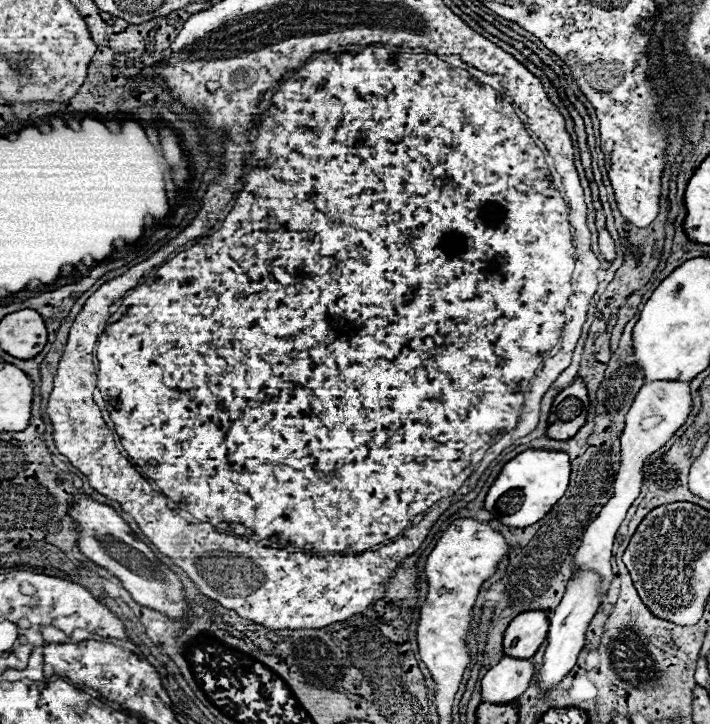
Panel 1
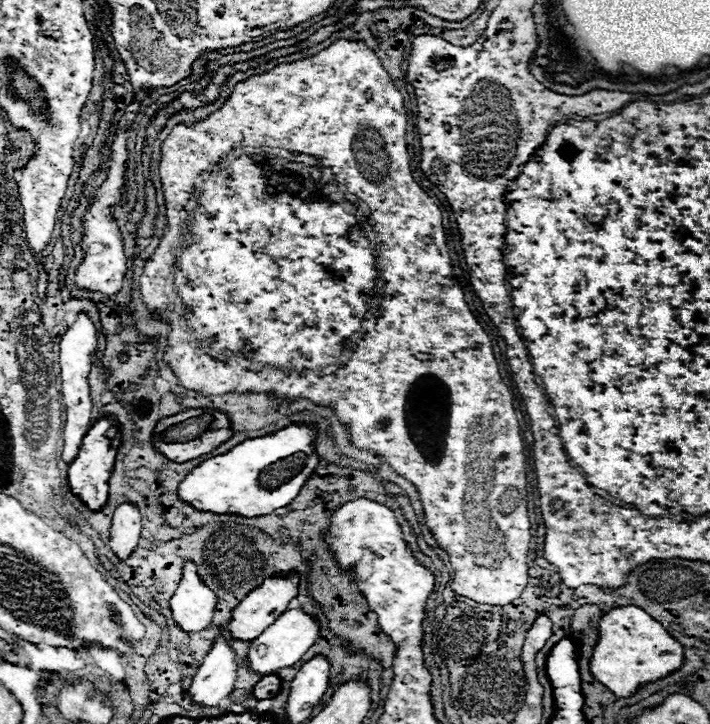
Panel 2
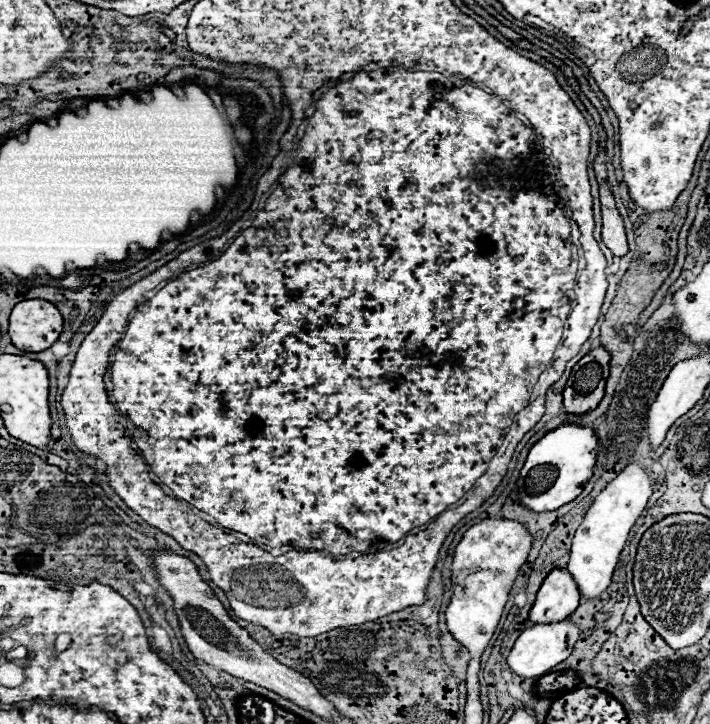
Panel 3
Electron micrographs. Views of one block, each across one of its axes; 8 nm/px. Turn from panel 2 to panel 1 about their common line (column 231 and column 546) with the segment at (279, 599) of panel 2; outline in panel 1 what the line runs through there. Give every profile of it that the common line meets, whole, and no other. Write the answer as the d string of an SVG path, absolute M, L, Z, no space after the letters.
M540 610L518 614L504 632L504 654L512 658L532 658L548 634L548 618Z

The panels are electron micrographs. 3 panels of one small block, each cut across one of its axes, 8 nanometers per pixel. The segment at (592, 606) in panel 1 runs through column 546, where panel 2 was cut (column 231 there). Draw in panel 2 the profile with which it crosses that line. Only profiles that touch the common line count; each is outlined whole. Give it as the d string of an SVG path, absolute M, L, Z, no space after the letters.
M218 626L220 634L216 636L210 652L206 654L202 666L192 678L192 698L198 704L216 706L234 690L236 682L236 652L230 646L230 632L226 626Z

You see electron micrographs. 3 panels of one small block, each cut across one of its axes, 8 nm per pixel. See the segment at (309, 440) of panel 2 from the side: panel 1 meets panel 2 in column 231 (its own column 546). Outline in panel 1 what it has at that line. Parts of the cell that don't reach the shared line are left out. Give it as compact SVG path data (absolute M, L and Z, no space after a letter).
M526 450L510 460L494 484L490 486L484 510L488 510L498 522L510 528L526 528L544 518L552 506L564 496L570 476L570 458L566 452L556 450Z

